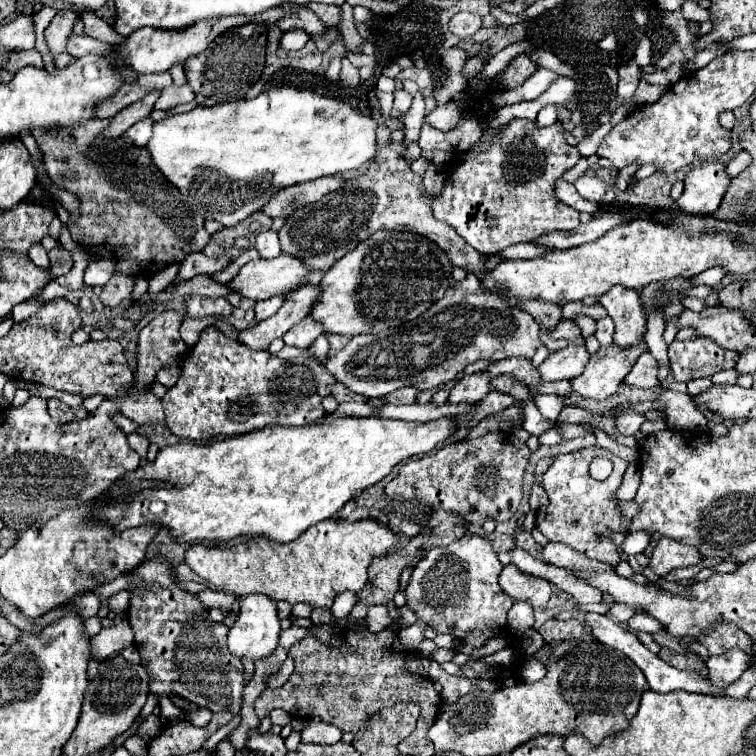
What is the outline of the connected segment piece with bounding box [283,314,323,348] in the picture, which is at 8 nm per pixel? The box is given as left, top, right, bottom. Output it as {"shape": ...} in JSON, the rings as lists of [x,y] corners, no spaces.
{"shape":[[[311,314],[305,316],[291,332],[283,336],[287,346],[297,346],[297,348],[309,348],[311,342],[323,332],[323,326],[317,324],[317,320],[311,320]]]}

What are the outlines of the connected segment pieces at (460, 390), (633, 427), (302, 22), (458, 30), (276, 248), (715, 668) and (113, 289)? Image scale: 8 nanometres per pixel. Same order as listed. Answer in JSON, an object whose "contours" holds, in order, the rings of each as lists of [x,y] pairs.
{"contours":[[[[475,372],[469,376],[463,376],[457,386],[451,390],[449,400],[451,404],[459,402],[479,402],[491,392],[491,374],[489,372]]],[[[625,410],[615,418],[615,422],[617,422],[617,428],[621,434],[633,436],[639,430],[639,426],[645,422],[645,416],[639,412],[633,412],[633,410]]],[[[283,4],[281,8],[285,10],[285,16],[277,22],[277,28],[281,32],[293,30],[293,28],[301,28],[309,36],[317,36],[317,34],[323,34],[325,28],[327,28],[325,24],[321,24],[317,20],[317,16],[307,6],[301,6],[301,4]]],[[[459,12],[447,22],[447,28],[451,34],[459,38],[469,38],[481,28],[481,16],[471,14],[471,12]]],[[[267,230],[267,232],[259,232],[257,240],[255,240],[255,248],[259,250],[261,258],[275,258],[281,254],[281,246],[279,246],[279,236],[275,230]]],[[[731,648],[721,656],[709,656],[707,660],[709,678],[717,686],[729,686],[749,668],[749,662],[751,662],[751,656],[741,648]]],[[[115,272],[113,278],[101,290],[101,302],[105,306],[115,308],[123,298],[127,298],[131,294],[133,282],[135,282],[135,276],[123,276],[123,274]]]]}

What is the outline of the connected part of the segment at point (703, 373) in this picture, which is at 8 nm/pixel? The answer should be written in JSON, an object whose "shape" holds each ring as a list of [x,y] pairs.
{"shape":[[[705,336],[689,340],[673,340],[669,344],[671,372],[677,382],[689,382],[695,378],[711,378],[719,370],[735,368],[739,352],[723,350]]]}

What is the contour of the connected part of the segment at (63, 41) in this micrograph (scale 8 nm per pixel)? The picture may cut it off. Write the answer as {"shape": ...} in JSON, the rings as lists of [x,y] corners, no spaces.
{"shape":[[[59,10],[51,24],[45,28],[45,42],[53,56],[67,52],[67,40],[73,34],[73,26],[79,18],[79,12],[75,10]]]}

